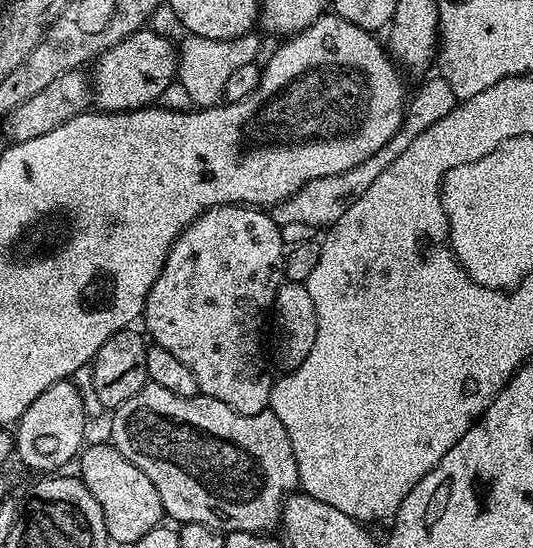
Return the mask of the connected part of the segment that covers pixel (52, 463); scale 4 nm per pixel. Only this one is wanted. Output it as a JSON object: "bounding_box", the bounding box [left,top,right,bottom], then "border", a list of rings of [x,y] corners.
{"bounding_box":[16,379,88,474],"border":[[[73,379],[56,382],[48,386],[48,390],[44,390],[44,394],[40,394],[40,398],[36,398],[36,402],[32,402],[32,406],[28,406],[28,410],[24,410],[24,414],[16,421],[16,456],[22,459],[24,467],[38,472],[34,474],[57,473],[65,469],[62,467],[70,459],[71,463],[81,453],[86,423],[88,417],[84,402]]]}

